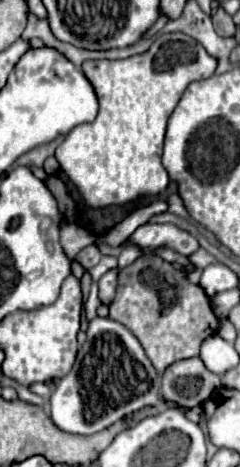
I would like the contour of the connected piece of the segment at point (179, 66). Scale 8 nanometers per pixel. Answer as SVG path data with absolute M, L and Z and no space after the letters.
M170 32L158 36L150 50L146 50L144 54L136 54L124 60L88 60L82 64L82 70L96 90L100 112L94 122L76 126L56 148L60 170L76 184L80 194L86 198L86 204L92 208L122 206L142 196L160 194L170 182L160 162L166 122L186 86L194 80L204 80L214 74L216 60L192 36L186 36L184 32Z

